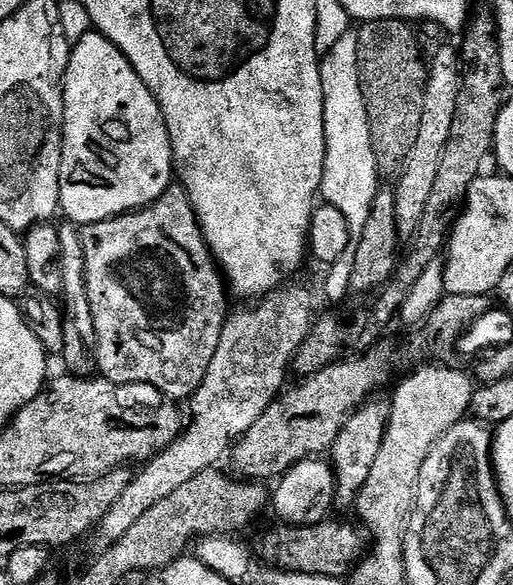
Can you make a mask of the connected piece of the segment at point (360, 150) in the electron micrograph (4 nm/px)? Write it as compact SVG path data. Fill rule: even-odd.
M346 34L321 56L322 84L324 85L324 137L326 156L324 157L324 177L321 198L327 204L340 209L348 223L348 233L354 241L364 233L368 213L372 211L372 201L380 190L380 174L376 157L373 156L369 137L368 114L364 96L360 89L360 73L357 71L358 36Z

